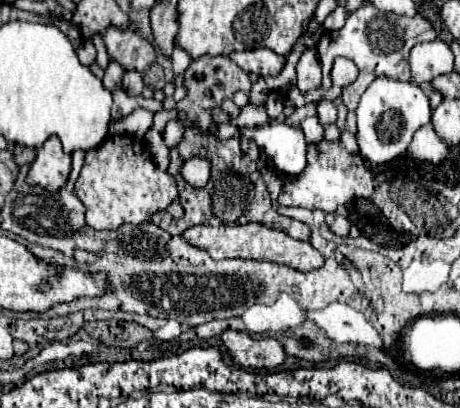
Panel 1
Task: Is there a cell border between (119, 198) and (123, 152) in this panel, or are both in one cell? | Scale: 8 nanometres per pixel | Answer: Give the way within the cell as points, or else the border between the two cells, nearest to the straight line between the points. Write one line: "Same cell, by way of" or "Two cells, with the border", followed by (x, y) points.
Same cell, by way of (122, 175)

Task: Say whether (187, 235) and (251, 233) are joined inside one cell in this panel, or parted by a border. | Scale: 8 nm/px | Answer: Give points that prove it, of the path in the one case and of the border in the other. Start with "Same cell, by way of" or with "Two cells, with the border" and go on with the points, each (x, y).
Same cell, by way of (201, 242)

